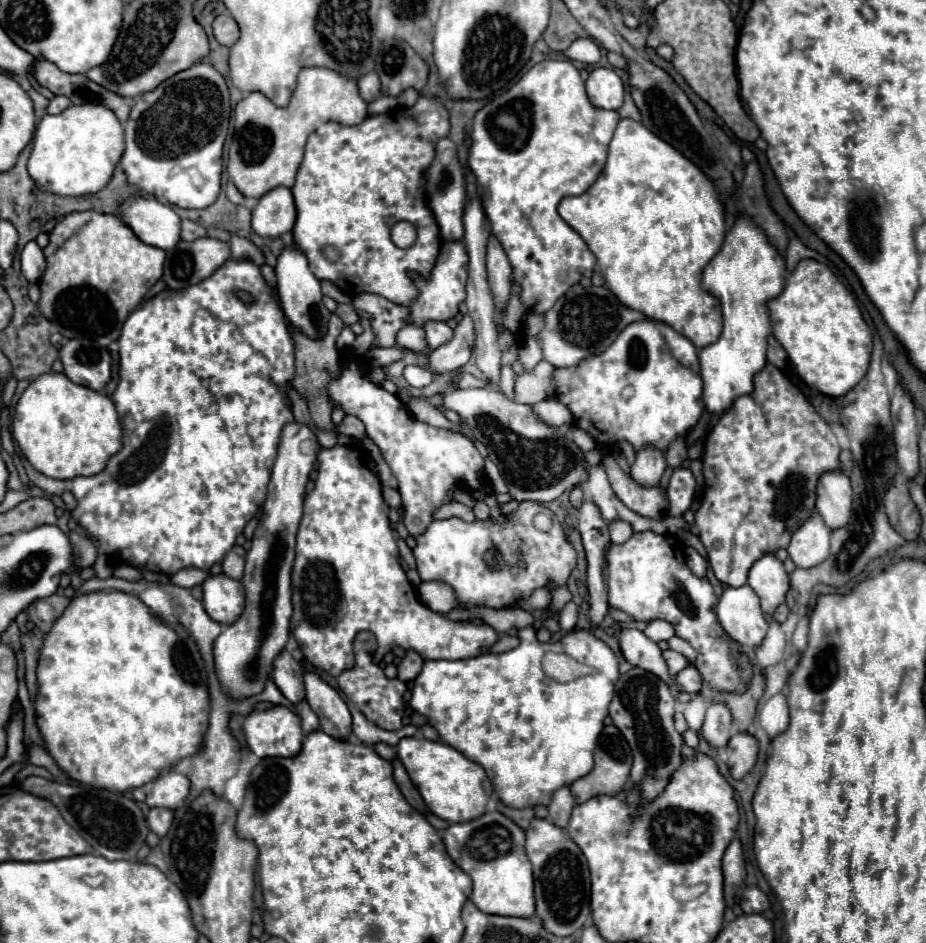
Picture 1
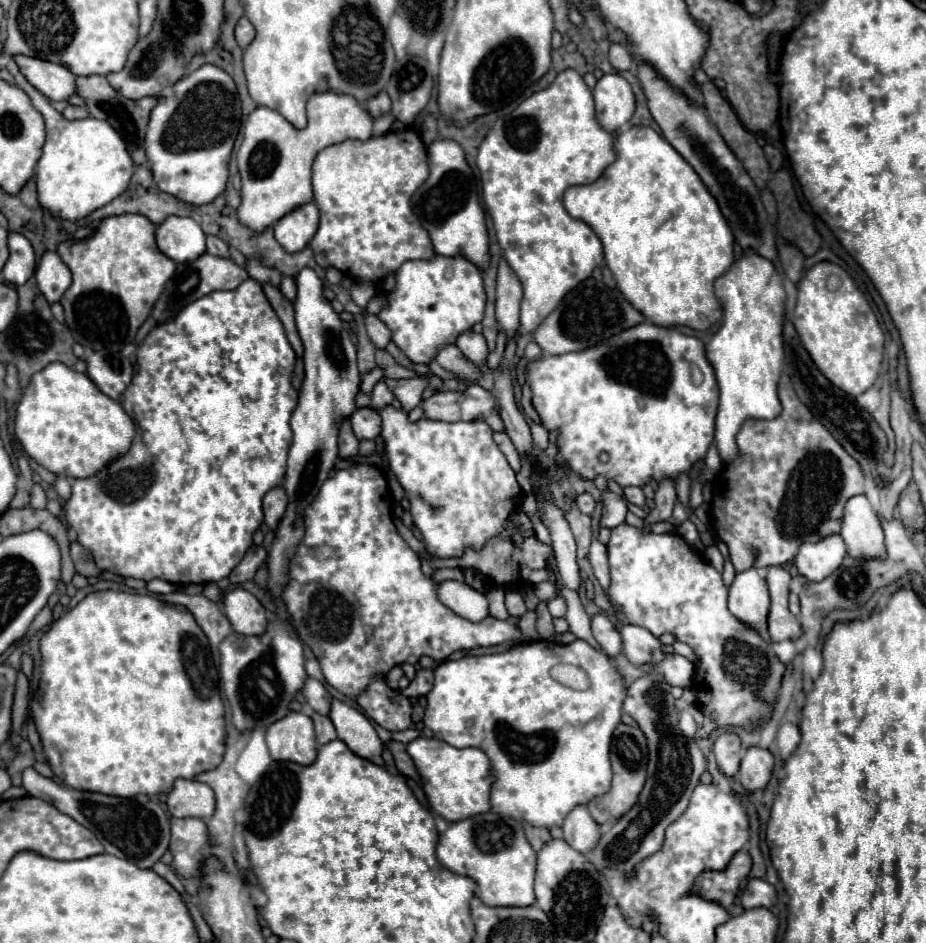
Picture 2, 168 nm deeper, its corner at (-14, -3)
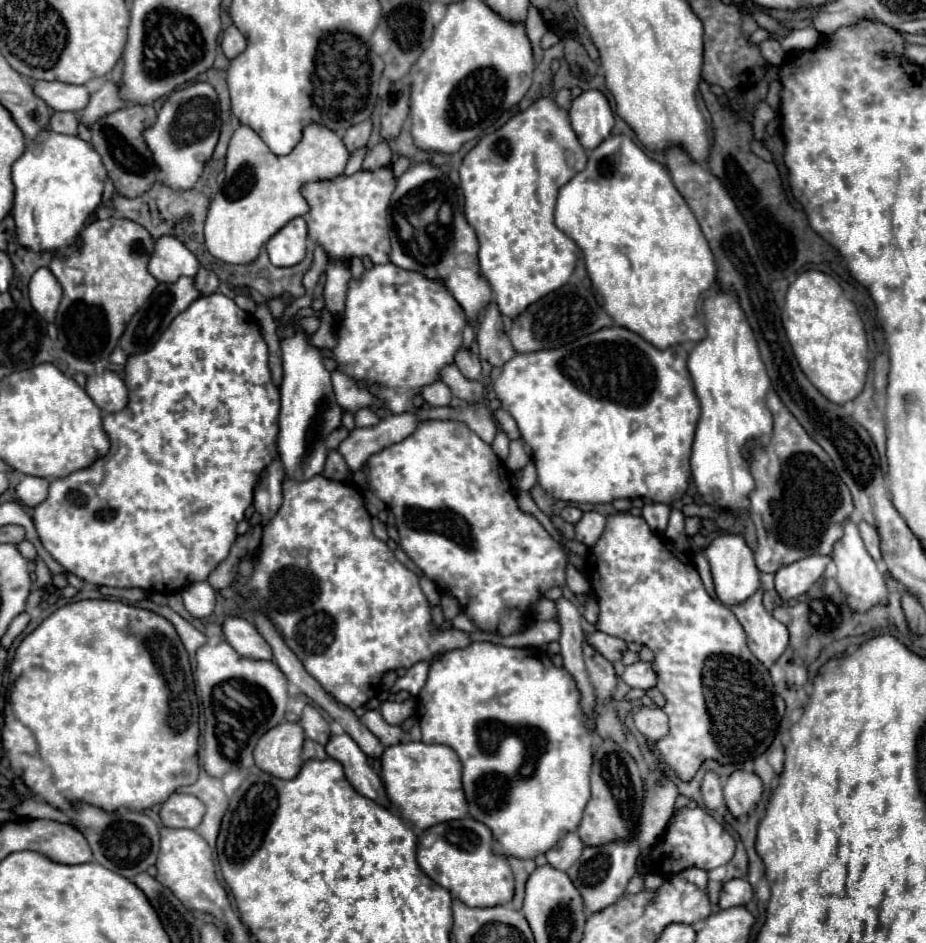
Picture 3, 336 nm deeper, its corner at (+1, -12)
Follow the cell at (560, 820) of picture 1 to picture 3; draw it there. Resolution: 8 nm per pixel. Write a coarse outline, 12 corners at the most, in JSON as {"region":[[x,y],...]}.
{"region":[[575,832],[549,850],[547,862],[567,872],[581,856],[583,842]]}

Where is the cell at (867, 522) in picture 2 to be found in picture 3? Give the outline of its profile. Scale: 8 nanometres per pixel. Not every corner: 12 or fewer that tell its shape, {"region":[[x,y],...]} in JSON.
{"region":[[847,520],[831,558],[853,612],[885,606],[887,586]]}

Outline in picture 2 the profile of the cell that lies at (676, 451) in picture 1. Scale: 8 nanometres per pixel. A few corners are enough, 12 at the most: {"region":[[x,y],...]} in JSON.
{"region":[[688,473],[676,477],[678,501],[686,507],[690,497]]}

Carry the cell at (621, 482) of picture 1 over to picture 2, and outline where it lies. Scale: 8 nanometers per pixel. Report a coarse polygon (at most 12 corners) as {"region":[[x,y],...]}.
{"region":[[624,487],[624,499],[628,503],[644,507],[646,497],[640,487]]}

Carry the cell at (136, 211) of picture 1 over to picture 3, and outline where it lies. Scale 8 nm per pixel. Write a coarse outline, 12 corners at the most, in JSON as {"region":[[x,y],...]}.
{"region":[[171,236],[155,244],[149,272],[157,282],[195,278],[197,258]]}

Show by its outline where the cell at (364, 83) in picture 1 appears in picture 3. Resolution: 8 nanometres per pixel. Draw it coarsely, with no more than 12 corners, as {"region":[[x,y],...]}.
{"region":[[371,120],[351,126],[343,136],[345,148],[353,154],[365,148],[371,134]]}

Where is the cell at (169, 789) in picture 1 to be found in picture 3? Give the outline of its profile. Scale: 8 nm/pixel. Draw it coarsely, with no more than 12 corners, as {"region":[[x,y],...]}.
{"region":[[171,794],[159,812],[163,826],[197,828],[203,802]]}

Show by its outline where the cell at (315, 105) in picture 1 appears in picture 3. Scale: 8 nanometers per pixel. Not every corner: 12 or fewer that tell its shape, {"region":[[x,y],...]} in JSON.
{"region":[[309,124],[287,156],[249,128],[229,142],[205,246],[253,262],[309,214],[307,182],[343,174],[349,152]]}

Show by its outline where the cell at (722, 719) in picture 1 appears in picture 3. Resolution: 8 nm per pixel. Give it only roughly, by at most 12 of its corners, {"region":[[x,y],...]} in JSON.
{"region":[[705,774],[703,802],[709,810],[723,808],[721,778]]}

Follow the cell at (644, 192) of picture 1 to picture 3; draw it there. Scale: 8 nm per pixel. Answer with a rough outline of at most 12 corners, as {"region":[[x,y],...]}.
{"region":[[609,136],[559,190],[617,326],[705,338],[713,254],[669,172]]}

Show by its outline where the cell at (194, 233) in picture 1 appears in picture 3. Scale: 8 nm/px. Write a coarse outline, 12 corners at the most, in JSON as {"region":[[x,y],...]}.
{"region":[[201,268],[195,286],[201,296],[217,292],[219,280],[211,270]]}

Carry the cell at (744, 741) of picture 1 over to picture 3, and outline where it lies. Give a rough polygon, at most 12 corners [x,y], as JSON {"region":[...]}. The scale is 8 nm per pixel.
{"region":[[733,772],[723,786],[725,804],[735,818],[761,800],[759,776]]}

